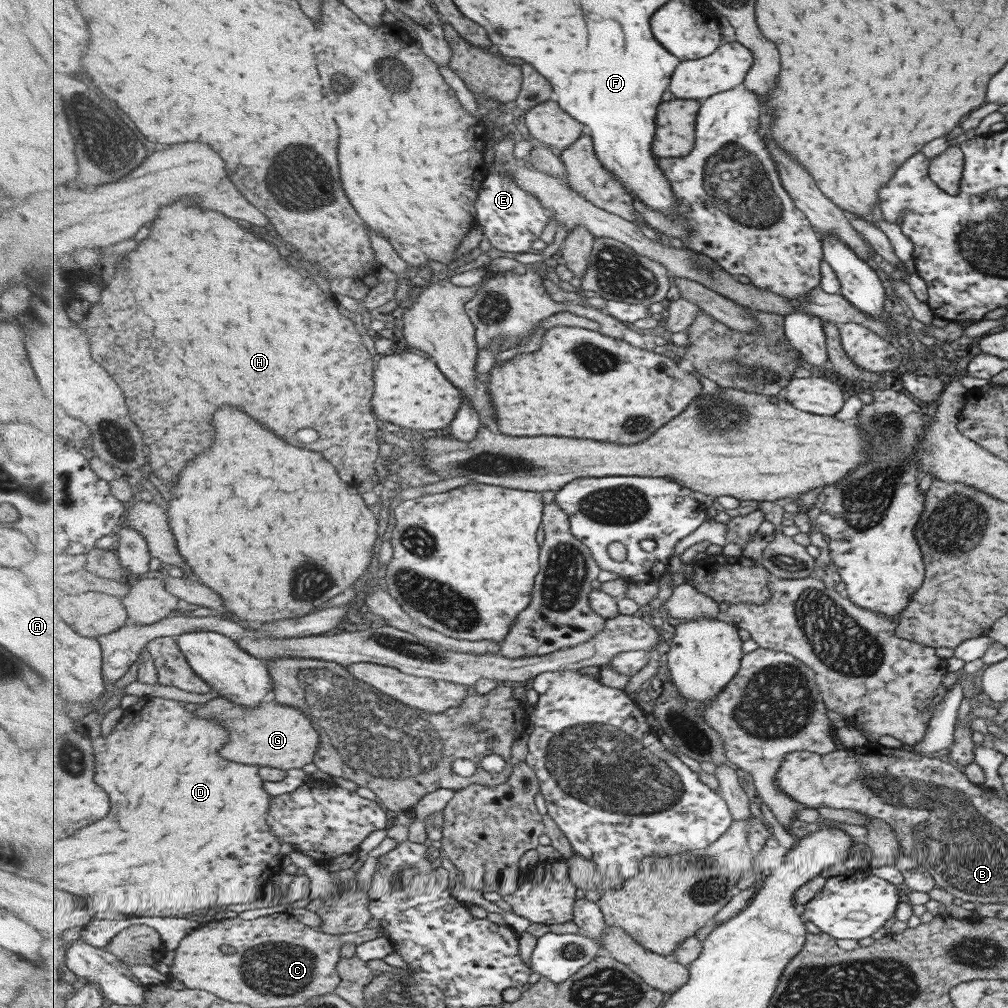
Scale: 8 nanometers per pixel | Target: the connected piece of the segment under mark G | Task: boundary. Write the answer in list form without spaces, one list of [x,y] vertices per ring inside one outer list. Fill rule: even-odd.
[[[217,697],[205,704],[201,709],[193,711],[199,720],[219,720],[231,732],[231,744],[227,744],[227,758],[239,764],[259,764],[273,766],[281,770],[293,771],[314,763],[321,739],[313,722],[299,708],[285,706],[275,701],[263,702],[259,708],[245,708],[227,698]]]

